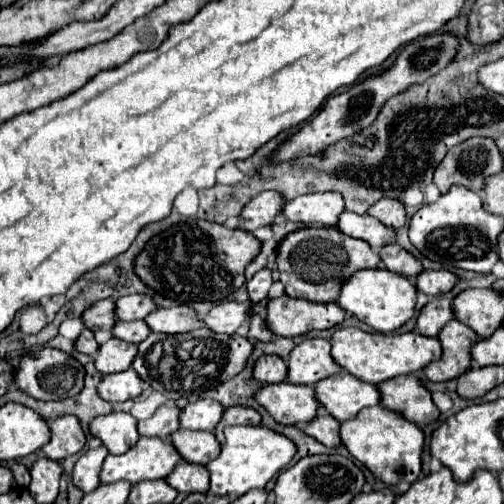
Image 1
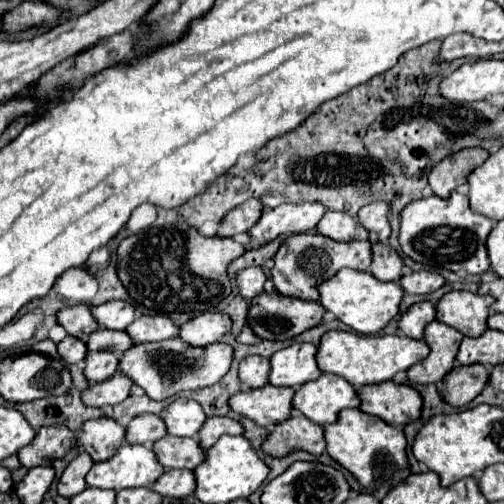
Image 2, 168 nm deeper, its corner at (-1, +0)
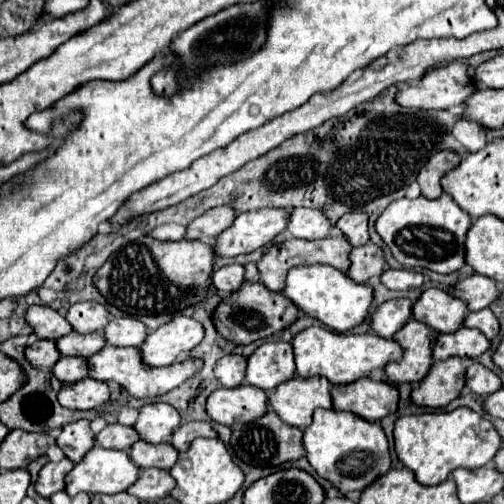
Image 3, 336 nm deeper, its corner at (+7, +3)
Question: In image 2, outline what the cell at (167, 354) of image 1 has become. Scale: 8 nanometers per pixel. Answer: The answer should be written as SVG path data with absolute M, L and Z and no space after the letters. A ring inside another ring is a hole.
M168 339L160 343L132 345L122 353L118 361L118 371L128 375L132 383L140 385L146 395L154 401L166 401L180 391L192 391L200 387L210 387L218 383L230 369L232 347L226 343L212 343L208 347L184 347L178 339Z

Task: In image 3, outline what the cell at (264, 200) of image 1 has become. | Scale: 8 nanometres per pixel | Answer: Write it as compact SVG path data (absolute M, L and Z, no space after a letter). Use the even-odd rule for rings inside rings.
M228 206L212 208L202 216L198 216L194 222L190 222L186 230L186 238L198 238L198 240L216 238L220 236L220 232L232 226L232 220L236 220L236 212L232 212L232 208Z

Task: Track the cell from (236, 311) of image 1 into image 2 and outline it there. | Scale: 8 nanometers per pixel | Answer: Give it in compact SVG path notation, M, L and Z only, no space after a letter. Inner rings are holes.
M202 313L180 325L178 339L188 347L206 347L220 341L232 327L230 317L222 313Z

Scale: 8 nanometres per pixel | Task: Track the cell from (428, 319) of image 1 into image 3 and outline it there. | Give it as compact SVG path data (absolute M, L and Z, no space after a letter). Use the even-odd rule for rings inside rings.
M394 298L384 302L372 314L372 330L382 338L392 338L396 330L400 330L408 318L412 318L412 300L410 298Z

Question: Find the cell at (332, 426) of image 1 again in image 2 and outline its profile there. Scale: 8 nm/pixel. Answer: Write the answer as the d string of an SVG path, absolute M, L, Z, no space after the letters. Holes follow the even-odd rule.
M294 411L286 421L270 427L266 441L262 443L262 451L270 457L286 457L292 451L320 455L324 453L324 431Z

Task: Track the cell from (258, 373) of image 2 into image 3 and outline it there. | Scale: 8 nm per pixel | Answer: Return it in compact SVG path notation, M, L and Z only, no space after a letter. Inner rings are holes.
M226 354L224 358L218 360L214 374L222 382L224 388L236 388L244 382L244 364L248 364L248 360L244 356Z

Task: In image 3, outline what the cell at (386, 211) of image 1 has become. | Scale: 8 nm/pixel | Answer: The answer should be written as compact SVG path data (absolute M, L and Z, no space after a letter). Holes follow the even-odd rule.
M360 210L358 212L348 212L336 222L336 226L346 234L346 238L352 246L364 246L370 240L368 214L366 212L360 212Z

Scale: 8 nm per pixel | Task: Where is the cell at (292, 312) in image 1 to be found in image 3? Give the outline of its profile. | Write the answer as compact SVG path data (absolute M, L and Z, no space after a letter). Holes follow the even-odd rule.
M244 282L244 286L238 292L230 294L220 302L220 306L214 312L214 324L226 340L234 344L250 344L260 338L268 338L276 332L282 332L292 322L296 322L298 312L300 310L296 308L296 304L292 304L284 294L270 292L260 282L258 284Z

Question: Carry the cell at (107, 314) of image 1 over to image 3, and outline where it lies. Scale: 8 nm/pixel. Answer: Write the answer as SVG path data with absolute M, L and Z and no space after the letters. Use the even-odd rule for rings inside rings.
M46 304L30 306L26 312L26 320L40 338L58 340L72 332L72 324L68 324L68 320L58 310L50 308Z

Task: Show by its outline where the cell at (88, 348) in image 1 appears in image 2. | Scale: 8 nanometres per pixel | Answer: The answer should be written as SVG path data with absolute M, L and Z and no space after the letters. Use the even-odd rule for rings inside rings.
M64 337L60 343L58 343L58 355L66 361L66 363L78 363L84 359L86 355L86 345L82 341L78 341L76 337Z

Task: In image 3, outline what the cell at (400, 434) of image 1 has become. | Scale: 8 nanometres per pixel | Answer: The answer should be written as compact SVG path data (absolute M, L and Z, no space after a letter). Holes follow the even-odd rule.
M316 410L314 422L304 430L306 458L314 470L330 480L342 494L352 490L364 490L378 476L390 470L390 446L388 438L378 422L364 422L358 416L342 410Z

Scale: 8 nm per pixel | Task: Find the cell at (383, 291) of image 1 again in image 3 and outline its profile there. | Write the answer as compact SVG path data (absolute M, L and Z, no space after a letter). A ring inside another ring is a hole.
M328 266L292 268L288 272L284 294L308 316L318 318L322 324L326 324L336 332L346 332L362 324L370 312L372 298L374 298L374 290L368 284L356 284L348 274Z

